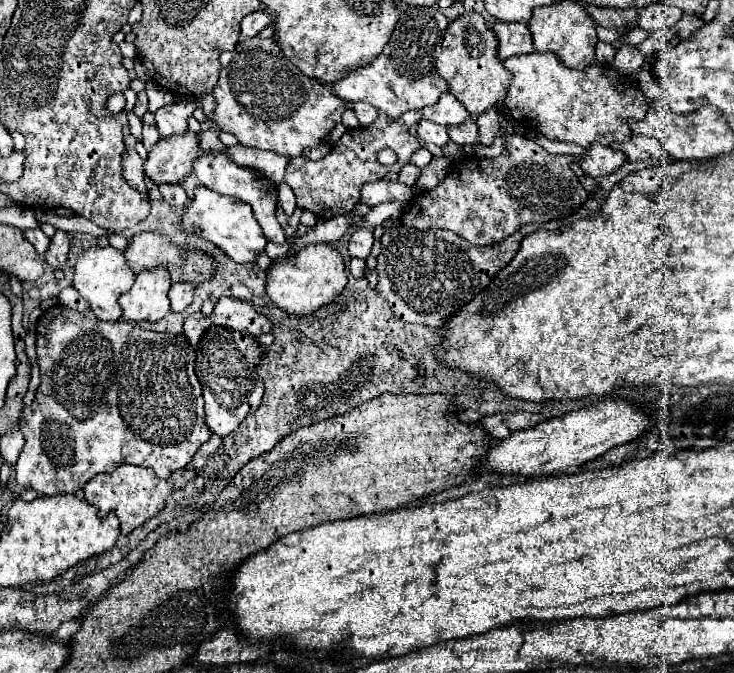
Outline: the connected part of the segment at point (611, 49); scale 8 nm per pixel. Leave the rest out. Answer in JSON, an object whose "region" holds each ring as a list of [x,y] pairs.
{"region":[[[598,41],[598,45],[596,45],[596,63],[602,63],[602,65],[612,65],[614,53],[616,53],[616,47],[614,47],[614,45]]]}

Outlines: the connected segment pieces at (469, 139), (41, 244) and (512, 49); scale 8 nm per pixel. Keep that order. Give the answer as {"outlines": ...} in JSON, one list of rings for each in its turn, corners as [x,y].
{"outlines":[[[[468,119],[468,121],[462,123],[462,125],[449,126],[448,134],[450,139],[460,146],[478,143],[478,127],[476,127],[476,119]]],[[[26,229],[26,231],[24,231],[24,237],[34,245],[34,249],[36,249],[38,255],[44,255],[44,253],[48,251],[50,237],[46,237],[42,229]]],[[[496,23],[494,33],[498,37],[498,55],[500,59],[508,59],[512,55],[532,53],[532,33],[528,23]]]]}

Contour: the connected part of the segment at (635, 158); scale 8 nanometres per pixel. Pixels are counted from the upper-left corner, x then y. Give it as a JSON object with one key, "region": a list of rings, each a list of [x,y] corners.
{"region":[[[632,135],[632,141],[628,143],[616,143],[612,145],[614,149],[620,149],[626,153],[626,163],[634,165],[636,169],[644,169],[644,167],[654,167],[663,164],[672,164],[676,161],[669,160],[668,154],[662,149],[662,145],[652,139],[652,137],[644,137],[644,135]]]}

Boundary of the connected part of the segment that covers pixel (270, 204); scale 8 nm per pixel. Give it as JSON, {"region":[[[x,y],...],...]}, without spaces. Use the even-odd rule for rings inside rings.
{"region":[[[202,155],[194,163],[194,173],[196,173],[196,179],[200,181],[200,185],[204,185],[216,193],[230,195],[230,197],[236,197],[236,199],[248,203],[254,209],[254,215],[256,215],[260,227],[264,229],[264,235],[272,243],[282,245],[286,241],[284,229],[280,227],[280,223],[276,221],[276,215],[274,215],[274,211],[276,211],[276,185],[272,181],[268,181],[260,171],[250,169],[250,167],[242,167],[226,155]]]}

